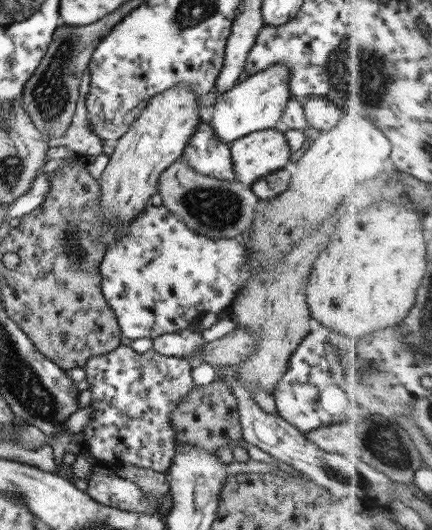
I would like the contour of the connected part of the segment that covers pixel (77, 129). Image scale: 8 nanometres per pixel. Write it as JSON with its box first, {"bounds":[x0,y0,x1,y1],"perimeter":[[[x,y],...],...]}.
{"bounds":[47,67,101,156],"perimeter":[[[88,67],[83,71],[81,83],[79,83],[79,97],[75,103],[73,118],[69,122],[67,131],[63,135],[47,139],[49,147],[66,147],[68,150],[82,154],[83,156],[101,154],[101,139],[88,128],[87,109],[85,105],[85,92],[89,87]]]}

